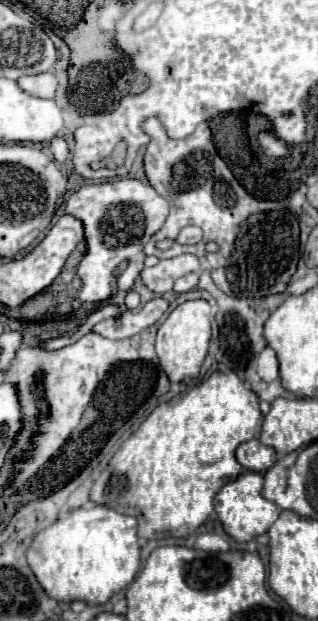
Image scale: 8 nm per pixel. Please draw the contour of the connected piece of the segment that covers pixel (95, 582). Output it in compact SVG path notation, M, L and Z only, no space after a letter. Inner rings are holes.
M103 505L75 509L33 539L27 551L27 563L51 599L65 603L85 601L89 605L107 603L115 593L123 591L139 571L137 519Z

